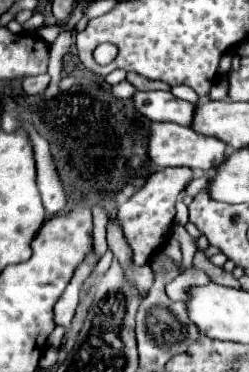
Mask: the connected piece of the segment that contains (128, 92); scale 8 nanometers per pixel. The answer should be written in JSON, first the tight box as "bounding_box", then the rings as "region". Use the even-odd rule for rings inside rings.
{"bounding_box":[111,79,135,99],"region":[[[125,79],[119,84],[113,86],[111,88],[111,93],[118,99],[127,99],[134,95],[135,87]]]}

